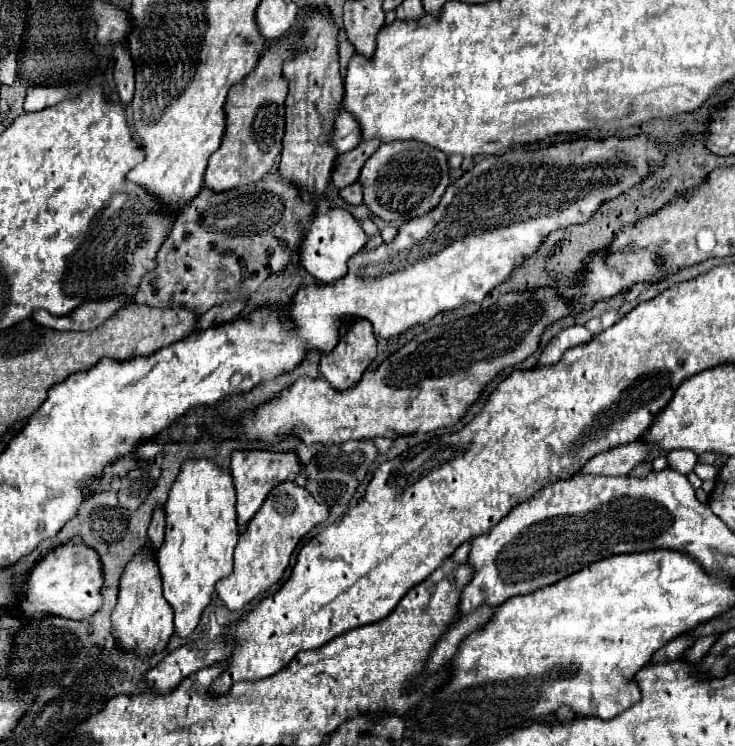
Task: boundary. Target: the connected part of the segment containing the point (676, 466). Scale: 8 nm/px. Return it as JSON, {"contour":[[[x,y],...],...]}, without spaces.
{"contour":[[[672,450],[666,454],[666,460],[668,460],[668,466],[676,472],[682,472],[684,476],[690,474],[694,470],[694,464],[698,460],[698,456],[690,450]]]}

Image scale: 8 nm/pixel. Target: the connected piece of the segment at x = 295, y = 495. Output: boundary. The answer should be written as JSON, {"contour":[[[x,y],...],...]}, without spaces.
{"contour":[[[294,482],[278,484],[260,506],[260,512],[248,522],[248,528],[240,532],[240,544],[234,552],[234,572],[216,584],[216,594],[228,610],[242,610],[258,594],[276,584],[296,548],[298,540],[310,532],[318,522],[328,518],[328,508],[318,504],[304,488]]]}

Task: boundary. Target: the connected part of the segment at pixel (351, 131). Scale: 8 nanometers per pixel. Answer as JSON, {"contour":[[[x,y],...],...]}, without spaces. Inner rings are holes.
{"contour":[[[342,112],[338,118],[336,118],[336,124],[334,124],[334,130],[332,130],[332,136],[330,136],[330,146],[338,152],[338,154],[344,154],[352,148],[356,148],[360,142],[360,128],[356,124],[356,120]]]}

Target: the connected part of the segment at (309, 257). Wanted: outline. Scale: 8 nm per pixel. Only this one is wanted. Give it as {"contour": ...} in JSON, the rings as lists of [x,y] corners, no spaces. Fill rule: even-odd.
{"contour":[[[330,208],[326,212],[318,212],[300,244],[300,262],[302,266],[320,282],[332,284],[346,276],[348,260],[364,250],[368,242],[366,232],[362,230],[360,222],[342,208]]]}

